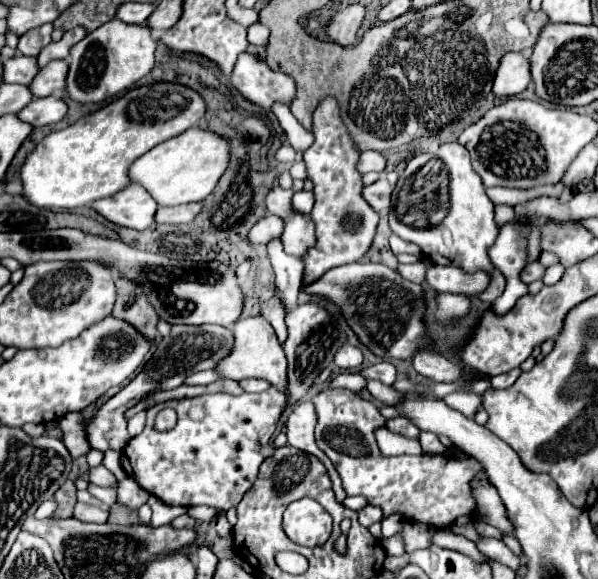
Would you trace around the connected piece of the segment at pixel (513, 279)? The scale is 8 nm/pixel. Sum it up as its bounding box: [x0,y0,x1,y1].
[488,223,530,315]

